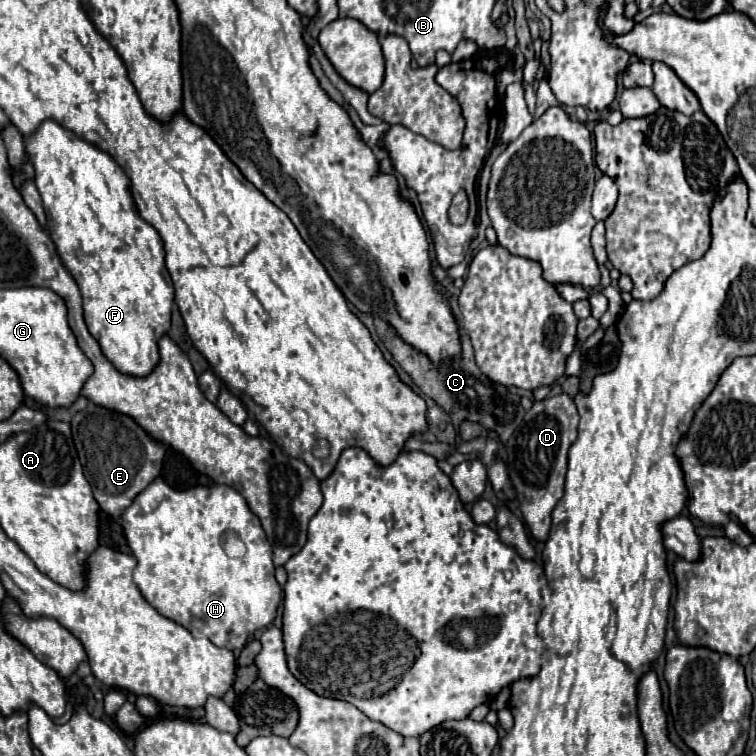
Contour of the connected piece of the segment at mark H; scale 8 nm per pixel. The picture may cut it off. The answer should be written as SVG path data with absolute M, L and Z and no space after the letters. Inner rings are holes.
M158 476L122 512L122 528L126 542L138 560L134 582L142 596L162 616L188 628L196 638L208 638L216 646L240 650L256 630L272 624L282 598L282 588L274 578L272 546L266 540L258 516L232 486L212 484L176 490ZM232 542L242 542L244 552L228 552L226 544L232 546Z

